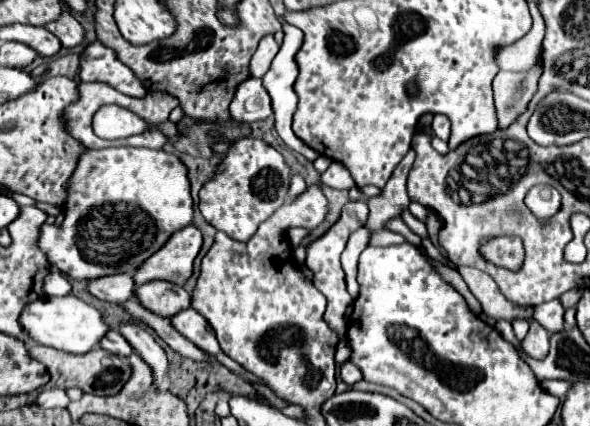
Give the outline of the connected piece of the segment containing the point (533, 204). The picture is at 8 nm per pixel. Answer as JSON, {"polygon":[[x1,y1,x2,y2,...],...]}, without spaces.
{"polygon":[[547,184,533,186,525,198,525,204,539,222,549,222,549,218,559,212,559,192]]}

